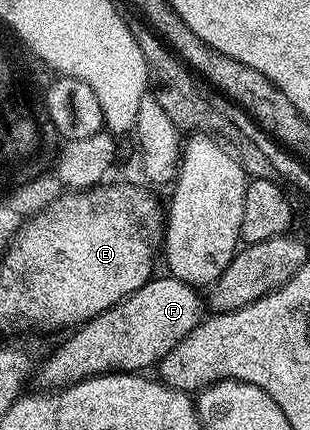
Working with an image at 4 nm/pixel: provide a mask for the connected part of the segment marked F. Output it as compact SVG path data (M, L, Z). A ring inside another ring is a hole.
M171 274L163 275L146 281L113 308L79 325L73 331L76 333L66 337L49 354L48 361L39 365L38 376L40 372L40 380L45 384L41 385L48 390L68 388L92 376L103 376L105 372L140 374L151 364L152 367L159 365L160 359L200 324L206 312L205 301L193 285L175 280Z

